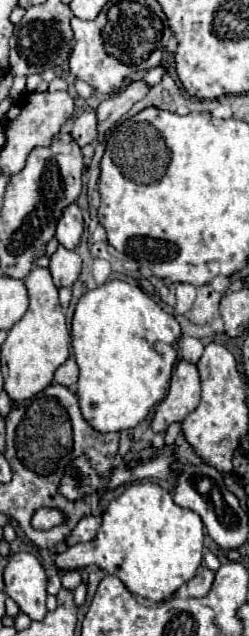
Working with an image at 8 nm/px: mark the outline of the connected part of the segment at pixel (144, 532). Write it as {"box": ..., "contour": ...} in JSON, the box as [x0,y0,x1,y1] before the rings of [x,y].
{"box":[55,482,205,602],"contour":[[[133,482],[131,486],[125,488],[123,494],[119,494],[115,500],[109,502],[107,510],[103,512],[101,528],[95,540],[65,548],[55,556],[55,566],[59,570],[77,570],[87,564],[95,564],[105,572],[117,576],[131,594],[151,602],[161,602],[171,594],[175,594],[179,586],[183,586],[195,576],[195,570],[203,562],[203,538],[205,538],[203,522],[193,510],[177,506],[173,502],[173,496],[155,482],[143,482],[143,484]]]}

